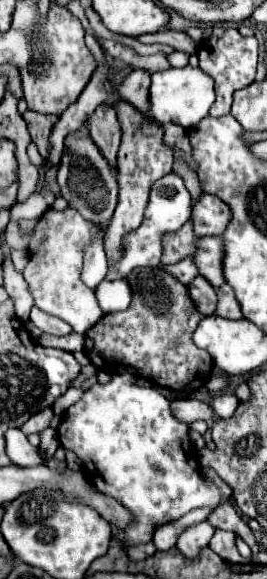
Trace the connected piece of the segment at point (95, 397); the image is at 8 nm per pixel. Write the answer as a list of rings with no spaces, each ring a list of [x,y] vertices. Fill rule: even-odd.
[[[114,375],[108,385],[92,385],[84,391],[84,397],[74,403],[60,423],[60,443],[74,451],[84,463],[84,471],[90,481],[104,493],[116,497],[134,515],[134,525],[126,529],[126,545],[146,543],[152,539],[156,527],[176,521],[196,507],[218,507],[220,489],[216,485],[206,485],[200,477],[198,457],[192,453],[192,443],[188,437],[188,425],[174,419],[168,399],[152,389],[134,385],[132,375]]]

